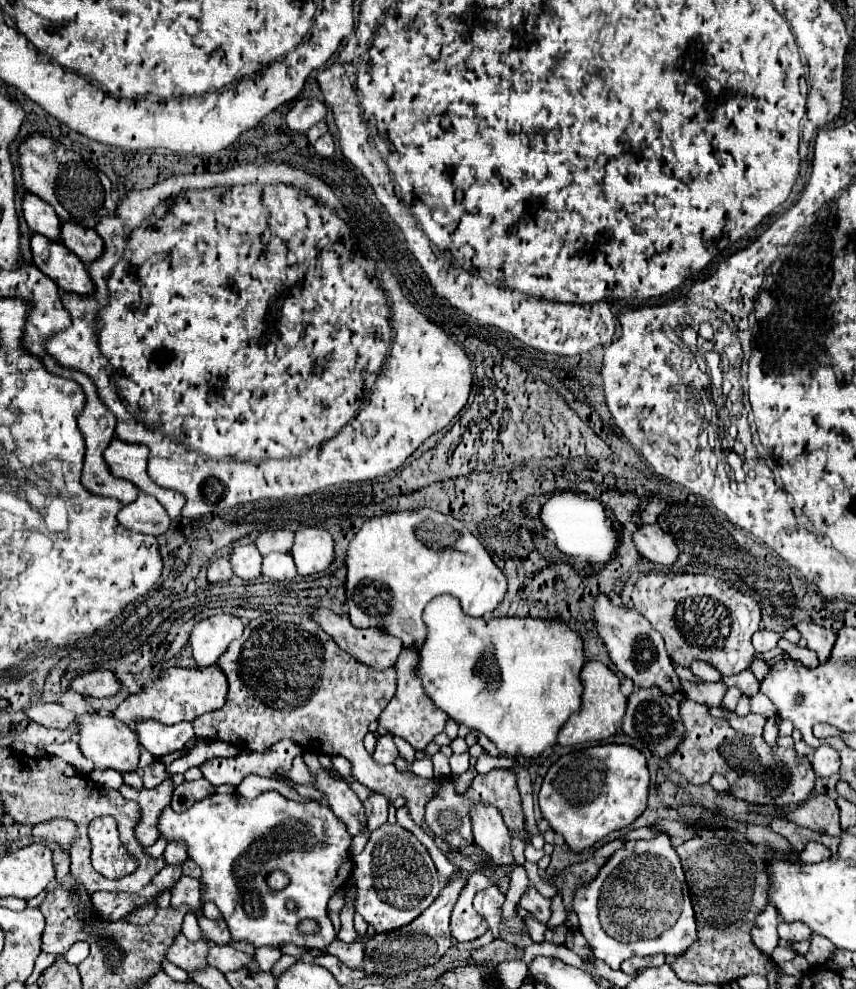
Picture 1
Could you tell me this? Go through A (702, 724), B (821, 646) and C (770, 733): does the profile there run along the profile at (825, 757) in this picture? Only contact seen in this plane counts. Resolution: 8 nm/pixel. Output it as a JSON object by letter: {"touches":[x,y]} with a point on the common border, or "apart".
{"A":{"touches":[813,769]},"B":"apart","C":"apart"}

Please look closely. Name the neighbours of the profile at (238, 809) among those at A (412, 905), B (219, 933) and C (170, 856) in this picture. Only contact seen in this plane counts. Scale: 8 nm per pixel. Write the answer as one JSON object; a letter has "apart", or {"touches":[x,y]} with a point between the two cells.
{"A":{"touches":[353,867]},"B":{"touches":[227,927]},"C":{"touches":[182,846]}}

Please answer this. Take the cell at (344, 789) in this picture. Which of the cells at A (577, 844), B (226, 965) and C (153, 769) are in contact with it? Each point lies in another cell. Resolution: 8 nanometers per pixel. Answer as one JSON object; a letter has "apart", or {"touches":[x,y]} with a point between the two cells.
{"A":"apart","B":"apart","C":"apart"}

